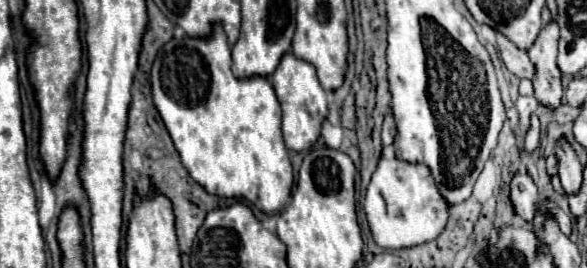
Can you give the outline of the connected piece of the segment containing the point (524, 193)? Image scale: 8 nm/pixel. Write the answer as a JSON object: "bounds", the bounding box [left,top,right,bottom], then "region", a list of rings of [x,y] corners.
{"bounds":[509,174,539,222],"region":[[[515,174],[515,178],[511,180],[511,194],[509,194],[511,202],[513,202],[513,208],[515,212],[531,222],[533,216],[535,216],[535,204],[539,202],[539,192],[537,192],[537,186],[533,184],[531,176],[529,174]]]}

